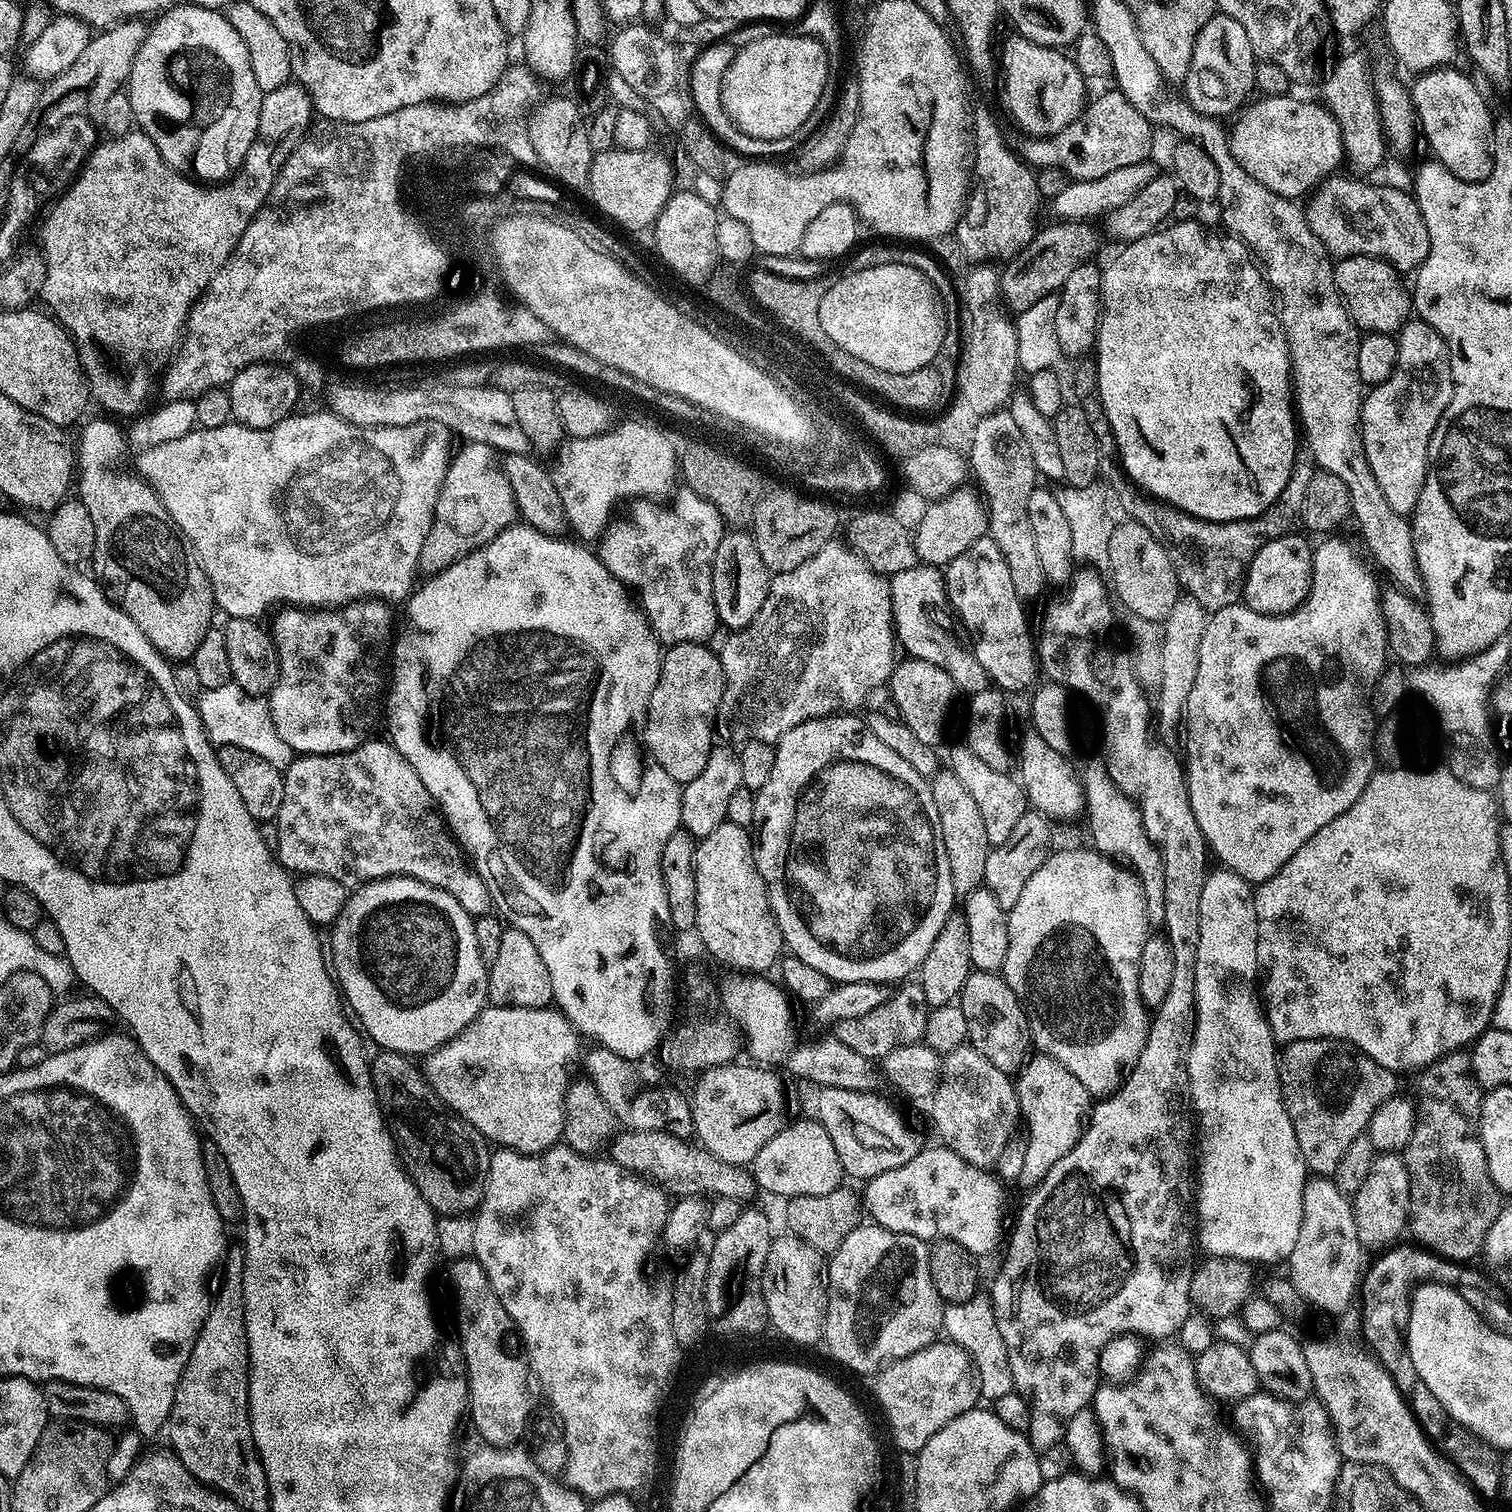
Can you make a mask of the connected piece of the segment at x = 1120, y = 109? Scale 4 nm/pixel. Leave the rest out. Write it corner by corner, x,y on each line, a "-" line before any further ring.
1111,91
1102,93
1097,100
1089,99
1084,113
1066,130
1049,138
1029,139
1027,163
1041,169
1061,167
1073,181
1098,179
1124,166
1145,163
1152,152
1154,126
1123,94

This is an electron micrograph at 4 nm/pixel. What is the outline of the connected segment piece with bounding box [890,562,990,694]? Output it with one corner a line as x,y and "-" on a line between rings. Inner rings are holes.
917,562
912,568
894,573
890,577
892,590
892,622
896,629
896,638
901,649
904,648
913,660
934,662
942,666
946,674
956,683
961,693
981,692
989,687
986,670
976,661
976,655
963,639
956,637
950,619
948,592
944,589
944,574
939,567

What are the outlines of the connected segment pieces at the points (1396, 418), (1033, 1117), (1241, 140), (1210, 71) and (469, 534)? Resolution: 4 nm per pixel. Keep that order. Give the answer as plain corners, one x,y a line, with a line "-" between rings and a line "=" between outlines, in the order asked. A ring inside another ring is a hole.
1410,318
1400,327
1400,331
1396,336
1396,345
1398,346
1398,362
1394,374
1390,374
1390,378
1386,378
1386,382
1375,385
1364,397
1364,408
1360,411
1360,433
1364,439
1364,449
1366,450
1366,458
1370,464
1370,470
1374,474
1374,478
1378,480
1378,486
1382,488
1382,494
1386,496
1386,502
1401,514
1412,514
1416,511
1417,504
1420,501
1420,495
1423,492
1424,479
1428,473
1428,451
1430,450
1430,438
1434,434
1434,430
1438,426
1438,418
1442,418
1442,414
1446,410
1446,406
1450,406
1450,398
1452,397
1452,371
1450,370
1450,358
1448,357
1448,347
1446,342
1438,334
1438,330
1434,330
1427,322
1419,318
=
1043,1054
1033,1055
1025,1060
1014,1083
1020,1103
1020,1115
1026,1124
1028,1120
1023,1179
1035,1186
1050,1170
1050,1166
1054,1166
1058,1158
1066,1158
1066,1154
1070,1154
1070,1150
1074,1150
1074,1146
1080,1141
1090,1112
1090,1097
1086,1086
1082,1086
1082,1082
1078,1082
1078,1078
1074,1078
1074,1074
1070,1074
1070,1070
1062,1066
1062,1062
=
1295,94
1266,96
1257,101
1257,104
1249,103
1235,117
1236,125
1230,128
1232,153
1238,166
1274,194
1307,197
1345,159
1344,138
1338,122
1323,103
1311,104
1308,100
1299,100
=
1223,14
1214,15
1202,26
1194,42
1194,58
1190,58
1190,70
1182,82
1183,95
1202,114
1231,117
1249,99
1247,96
1253,95
1257,63
1250,38
1246,38
1246,30
1242,30
1242,22
=
468,442
463,447
448,461
448,473
444,475
436,503
436,518
422,546
420,568
428,574
441,572
456,560
469,556
518,520
514,490
510,490
510,482
506,482
497,453
489,444

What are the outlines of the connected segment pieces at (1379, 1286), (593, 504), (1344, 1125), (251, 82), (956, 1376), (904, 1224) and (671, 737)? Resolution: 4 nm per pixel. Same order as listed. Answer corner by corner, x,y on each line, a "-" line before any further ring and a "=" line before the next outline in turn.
1407,1242
1389,1247
1374,1264
1363,1273
1360,1287
1360,1303
1367,1315
1362,1324
1368,1342
1367,1347
1390,1376
1396,1372
1413,1372
1414,1362
1411,1361
1407,1348
1406,1333
1409,1322
1409,1302
1412,1291
1417,1284
1429,1283
1450,1285
1459,1289
1477,1288
1483,1285
1480,1271
1459,1261
1446,1259
1428,1249
=
628,420
625,424
609,427
590,438
565,439
555,449
556,461
550,464
552,481
558,489
558,498
562,498
562,510
566,510
568,528
576,531
581,541
599,541
609,527
608,519
619,500
635,501
637,498
660,498
668,491
671,493
678,484
678,448
672,445
668,436
663,436
656,428
648,424
639,424
636,420
=
1295,1040
1283,1045
1278,1063
1284,1105
1298,1138
1298,1150
1304,1159
1304,1166
1317,1177
1331,1177
1338,1170
1338,1162
1342,1162
1342,1154
1346,1154
1350,1142
1367,1133
1374,1110
1378,1110
1378,1106
1382,1106
1382,1102
1391,1096
1397,1095
1397,1073
1386,1070
1386,1066
1374,1062
1374,1058
1344,1040
=
188,3
165,11
159,19
161,20
156,25
154,23
151,25
148,38
134,60
132,73
128,75
126,91
130,102
134,106
135,123
138,125
139,131
147,134
158,146
164,163
169,164
177,172
187,174
200,182
227,182
240,171
248,152
252,149
252,143
256,141
257,136
261,135
262,132
260,111
262,110
264,93
261,92
258,82
254,78
254,70
250,67
250,50
246,50
246,42
242,42
238,30
234,30
234,26
230,26
230,22
224,16
223,11
206,9
200,5
=
933,1342
901,1360
894,1360
891,1372
881,1381
881,1400
896,1428
896,1447
919,1454
922,1446
963,1412
977,1407
976,1373
970,1367
966,1350
951,1342
=
946,1146
940,1148
921,1147
910,1162
902,1166
894,1166
894,1170
886,1170
872,1177
863,1185
862,1208
870,1215
871,1223
892,1230
898,1234
910,1234
925,1242
953,1240
958,1246
966,1246
978,1258
984,1258
987,1252
995,1250
1000,1242
1000,1230
1004,1214
1004,1192
1001,1181
989,1171
975,1168
961,1156
954,1154
=
707,643
673,644
663,653
658,682
654,686
654,694
648,703
648,715
643,721
645,724
642,744
647,755
655,764
662,766
662,770
666,770
666,774
670,774
670,778
674,778
681,786
694,782
694,778
702,774
706,766
706,758
710,758
714,740
712,740
712,724
708,721
708,716
717,715
724,697
722,662
719,655
713,649
711,652
708,647

